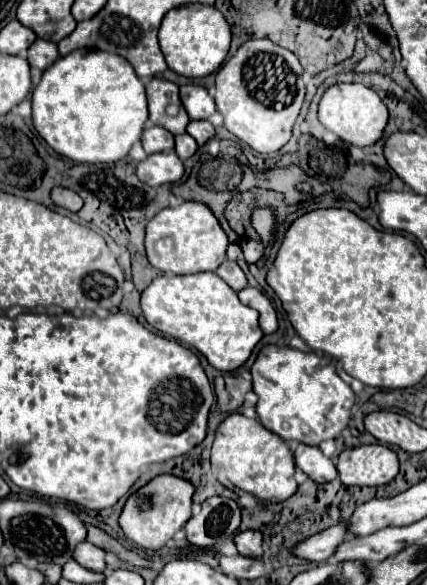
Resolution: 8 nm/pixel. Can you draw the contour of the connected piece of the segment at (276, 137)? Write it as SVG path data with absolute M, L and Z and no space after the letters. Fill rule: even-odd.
M249 40L245 42L237 54L233 58L229 58L221 70L215 76L215 84L217 84L217 94L215 94L215 104L217 104L217 112L223 116L223 124L225 128L235 134L239 140L243 140L245 144L249 144L255 152L259 154L275 154L281 146L285 146L291 138L291 128L295 124L295 118L299 116L303 98L305 98L305 84L297 82L297 92L293 96L293 100L283 106L283 108L275 108L275 106L265 106L261 102L257 102L245 84L243 78L243 70L249 62L249 58L253 58L259 52L275 52L275 46L269 40Z

